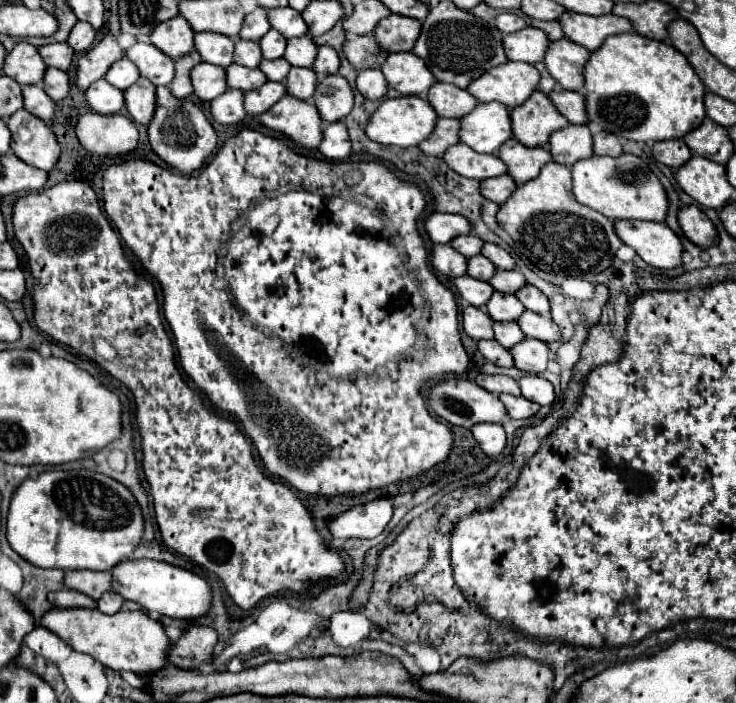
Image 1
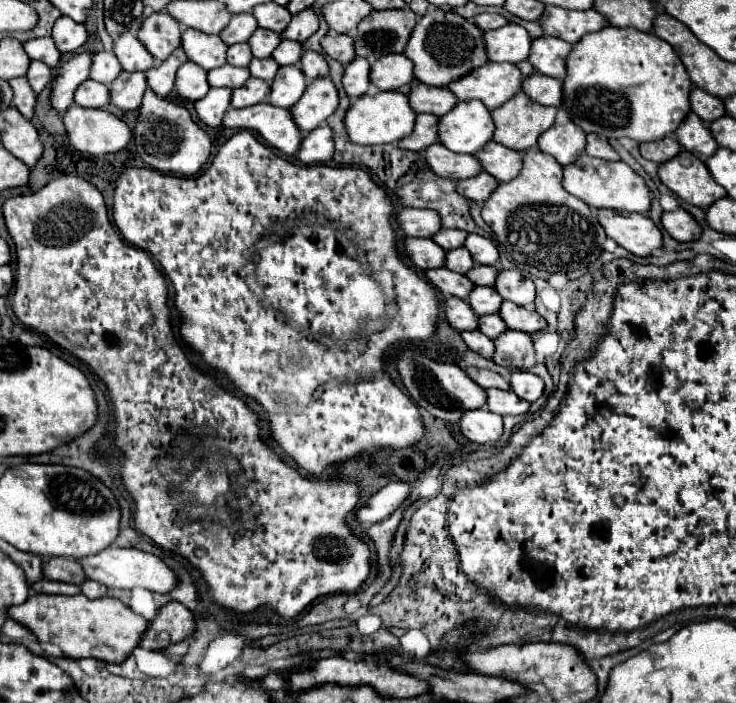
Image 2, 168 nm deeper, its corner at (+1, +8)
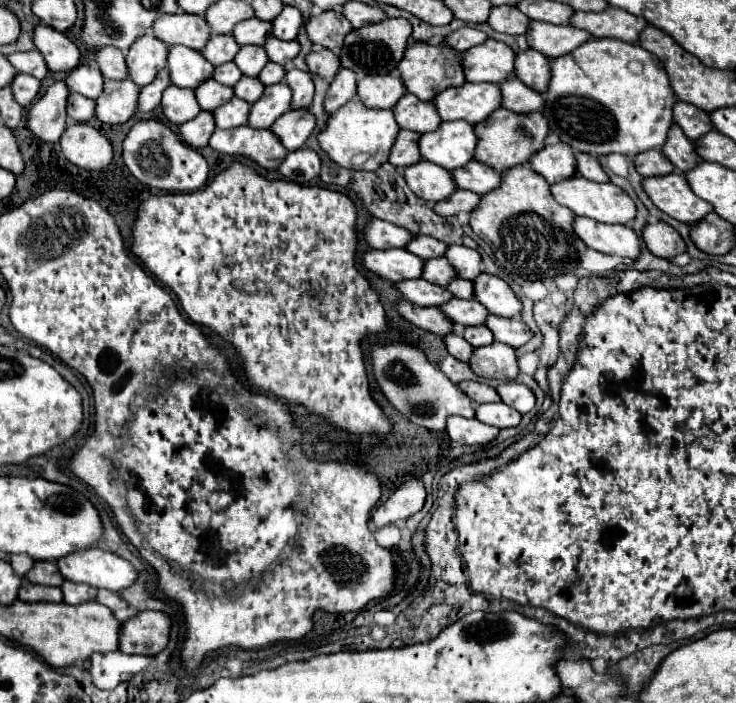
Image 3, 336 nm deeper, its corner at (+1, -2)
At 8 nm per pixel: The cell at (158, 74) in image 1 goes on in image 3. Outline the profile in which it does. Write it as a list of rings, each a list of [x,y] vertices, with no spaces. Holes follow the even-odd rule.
[[[102,47],[98,51],[98,63],[100,63],[100,71],[106,79],[122,81],[128,77],[126,55],[116,47]]]

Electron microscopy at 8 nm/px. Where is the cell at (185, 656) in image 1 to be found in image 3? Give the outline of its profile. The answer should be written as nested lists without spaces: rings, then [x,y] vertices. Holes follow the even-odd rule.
[[[140,611],[122,625],[120,651],[132,655],[158,655],[170,641],[172,621],[164,611]]]

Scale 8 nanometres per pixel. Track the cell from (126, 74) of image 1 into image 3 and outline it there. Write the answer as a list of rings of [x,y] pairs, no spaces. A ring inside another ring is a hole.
[[[78,65],[66,77],[68,89],[82,93],[84,97],[96,99],[104,91],[104,75],[96,65]]]

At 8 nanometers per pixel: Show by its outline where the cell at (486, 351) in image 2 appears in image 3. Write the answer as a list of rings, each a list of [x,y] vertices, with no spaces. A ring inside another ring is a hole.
[[[452,333],[452,335],[446,335],[446,337],[444,337],[444,343],[446,343],[446,349],[448,349],[448,353],[450,353],[452,357],[456,357],[456,359],[460,359],[460,361],[470,361],[474,347],[472,347],[464,337]]]

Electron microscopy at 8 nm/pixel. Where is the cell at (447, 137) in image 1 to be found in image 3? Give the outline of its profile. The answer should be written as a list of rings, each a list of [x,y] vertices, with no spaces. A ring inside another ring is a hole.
[[[400,131],[392,151],[390,151],[390,163],[396,167],[408,167],[412,163],[418,163],[422,159],[420,149],[418,149],[420,133],[416,131]]]

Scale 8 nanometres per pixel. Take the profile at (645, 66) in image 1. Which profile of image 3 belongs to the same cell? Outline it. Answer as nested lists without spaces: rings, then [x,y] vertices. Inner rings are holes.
[[[588,39],[572,53],[552,59],[550,69],[552,79],[548,93],[544,93],[544,115],[550,121],[550,129],[556,131],[564,143],[574,147],[574,151],[584,151],[594,157],[610,153],[636,157],[642,151],[660,149],[664,145],[668,129],[674,123],[672,107],[676,103],[676,95],[664,65],[656,59],[656,55],[648,53],[640,45],[632,45],[620,39]]]

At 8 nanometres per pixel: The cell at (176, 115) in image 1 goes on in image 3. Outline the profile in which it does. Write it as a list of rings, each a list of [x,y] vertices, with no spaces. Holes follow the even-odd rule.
[[[146,119],[134,123],[124,139],[124,163],[132,171],[132,175],[144,185],[184,193],[200,189],[208,179],[208,163],[206,159],[192,147],[188,147],[168,125],[158,119]]]

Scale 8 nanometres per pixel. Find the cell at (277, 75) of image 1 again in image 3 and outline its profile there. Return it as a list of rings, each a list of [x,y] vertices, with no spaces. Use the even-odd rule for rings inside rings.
[[[242,77],[236,85],[234,85],[234,95],[240,99],[246,99],[248,103],[254,103],[256,99],[260,99],[264,91],[264,83],[260,83],[258,77]]]

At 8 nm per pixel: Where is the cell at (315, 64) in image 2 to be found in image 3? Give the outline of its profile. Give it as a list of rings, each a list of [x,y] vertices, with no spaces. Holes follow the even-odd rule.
[[[294,65],[286,67],[286,79],[284,79],[294,97],[292,97],[292,107],[308,107],[314,99],[314,81],[312,81],[312,73],[308,71],[300,71]]]

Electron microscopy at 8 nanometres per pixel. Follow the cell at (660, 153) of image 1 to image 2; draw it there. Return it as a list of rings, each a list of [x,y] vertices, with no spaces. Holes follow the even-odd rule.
[[[664,137],[664,139],[658,139],[658,141],[650,141],[650,143],[640,143],[640,155],[644,159],[658,163],[658,165],[676,157],[680,153],[680,149],[682,147],[672,137]]]

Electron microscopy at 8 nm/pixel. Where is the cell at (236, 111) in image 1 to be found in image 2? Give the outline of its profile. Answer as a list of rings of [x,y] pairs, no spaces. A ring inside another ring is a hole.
[[[210,89],[208,95],[194,103],[196,117],[208,127],[220,127],[226,109],[230,107],[230,89]]]

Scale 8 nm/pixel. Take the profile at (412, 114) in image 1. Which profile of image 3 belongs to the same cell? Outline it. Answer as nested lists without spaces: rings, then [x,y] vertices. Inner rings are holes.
[[[352,99],[336,113],[330,115],[326,129],[318,135],[322,149],[342,167],[374,171],[380,163],[388,161],[390,149],[400,133],[400,127],[390,109],[370,109],[360,99]]]

